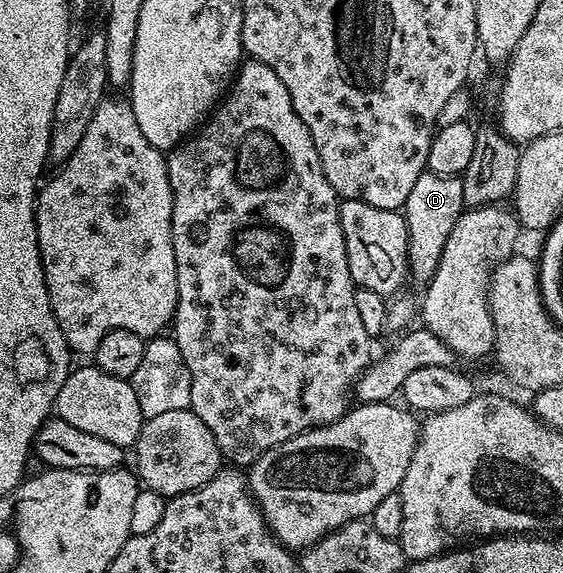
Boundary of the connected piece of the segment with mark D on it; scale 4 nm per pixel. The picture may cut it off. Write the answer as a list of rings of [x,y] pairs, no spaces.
[[[425,170],[420,177],[416,177],[416,185],[412,193],[408,193],[404,208],[408,241],[406,266],[411,280],[426,285],[434,278],[440,257],[444,253],[444,245],[448,245],[448,237],[452,237],[452,225],[456,225],[465,207],[464,185],[459,176]]]

